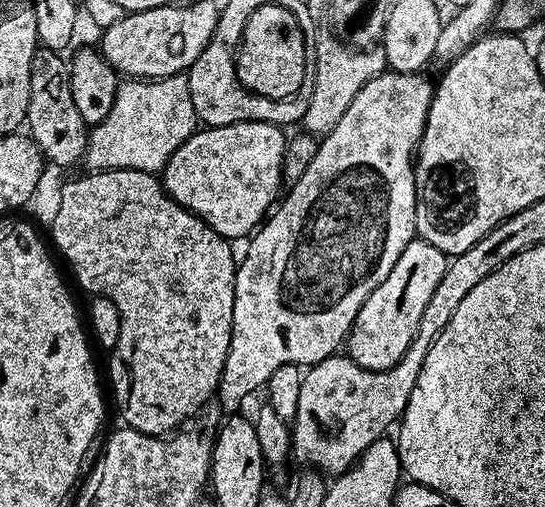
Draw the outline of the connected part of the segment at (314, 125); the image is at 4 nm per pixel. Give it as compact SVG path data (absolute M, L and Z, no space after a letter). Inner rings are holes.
M329 30L316 37L313 44L312 82L310 85L310 105L301 119L303 130L317 137L323 137L338 125L346 113L350 102L366 81L380 75L387 68L383 48L355 49L344 44Z

